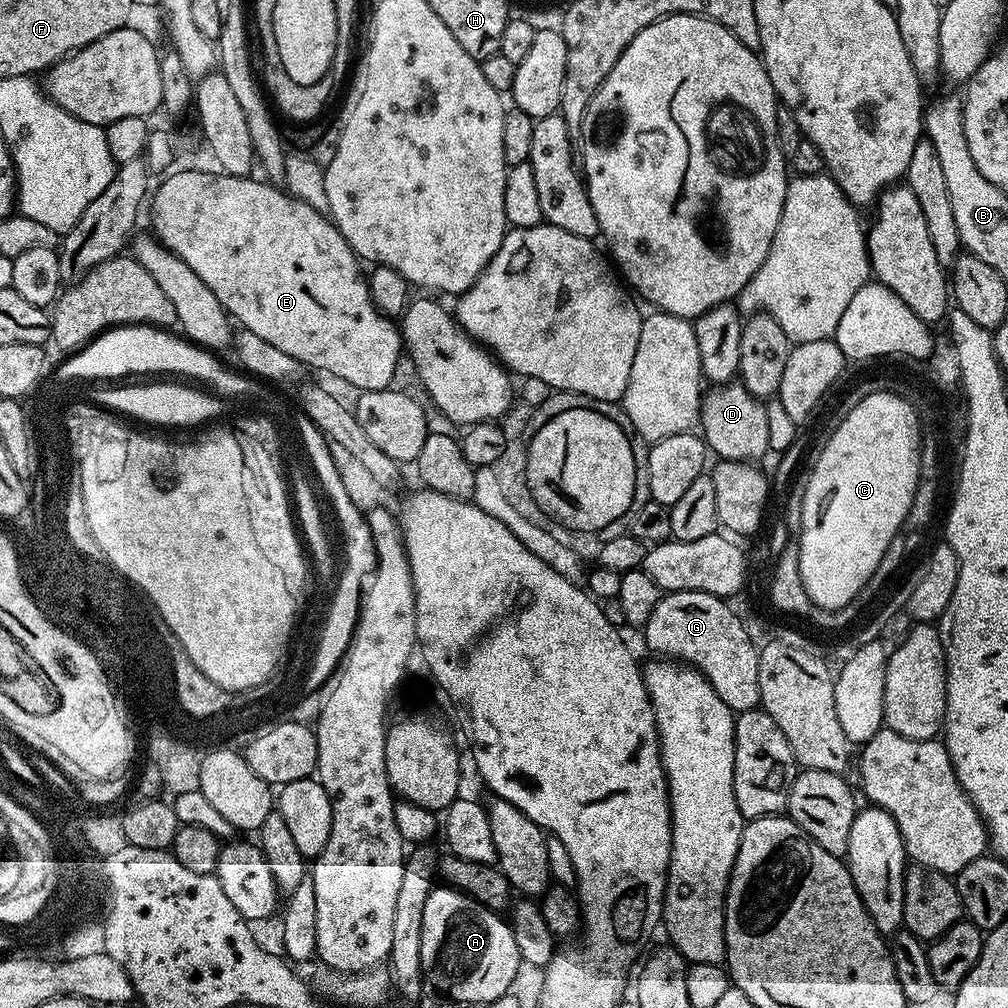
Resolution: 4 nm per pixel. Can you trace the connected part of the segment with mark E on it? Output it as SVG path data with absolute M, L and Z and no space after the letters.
M180 173L173 176L165 175L162 180L157 188L155 185L150 196L153 228L151 231L155 233L165 248L175 252L178 258L182 258L182 262L186 262L186 266L190 266L190 270L194 270L194 274L198 274L198 278L202 278L202 282L206 282L206 286L210 286L210 290L214 290L214 298L218 298L218 302L222 302L229 317L243 331L258 334L258 338L266 338L266 342L270 342L270 346L278 346L278 350L290 354L290 358L294 358L299 364L304 365L305 369L316 372L330 370L331 373L338 374L338 378L346 378L347 381L360 388L361 392L382 390L395 381L392 379L396 376L396 363L399 362L400 356L402 360L400 329L374 306L368 293L365 269L360 269L361 261L346 242L344 235L337 230L336 225L325 213L314 210L314 206L293 198L283 187L261 182L259 179L256 181L256 178L247 176Z

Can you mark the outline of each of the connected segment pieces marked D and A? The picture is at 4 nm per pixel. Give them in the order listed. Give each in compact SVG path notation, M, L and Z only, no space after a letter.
M739 382L731 384L718 384L709 387L703 393L700 402L699 431L702 433L707 451L720 460L743 460L745 462L760 462L764 455L769 455L769 423L765 401L761 397L750 394L744 385Z
M447 886L433 887L426 898L426 910L422 910L422 974L429 993L437 992L456 1004L479 1006L482 1002L494 1002L513 991L512 983L522 969L518 946L514 946L512 925L503 915L486 908L465 892L457 892Z

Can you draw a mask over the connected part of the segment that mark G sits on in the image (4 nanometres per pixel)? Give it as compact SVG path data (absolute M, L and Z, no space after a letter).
M668 592L661 595L658 606L654 606L654 614L644 623L642 635L648 648L660 658L672 662L683 662L697 668L714 686L718 698L726 702L733 713L753 711L760 704L759 694L759 651L758 644L751 640L744 629L745 621L739 620L730 612L727 599L706 594L705 592Z

